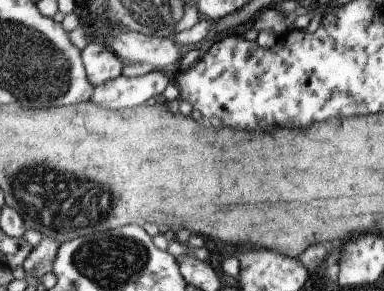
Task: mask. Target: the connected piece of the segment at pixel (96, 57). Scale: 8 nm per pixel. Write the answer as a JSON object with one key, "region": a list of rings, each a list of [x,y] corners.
{"region":[[[87,43],[80,51],[80,59],[85,71],[85,79],[90,85],[100,85],[121,76],[123,64],[106,46]]]}

